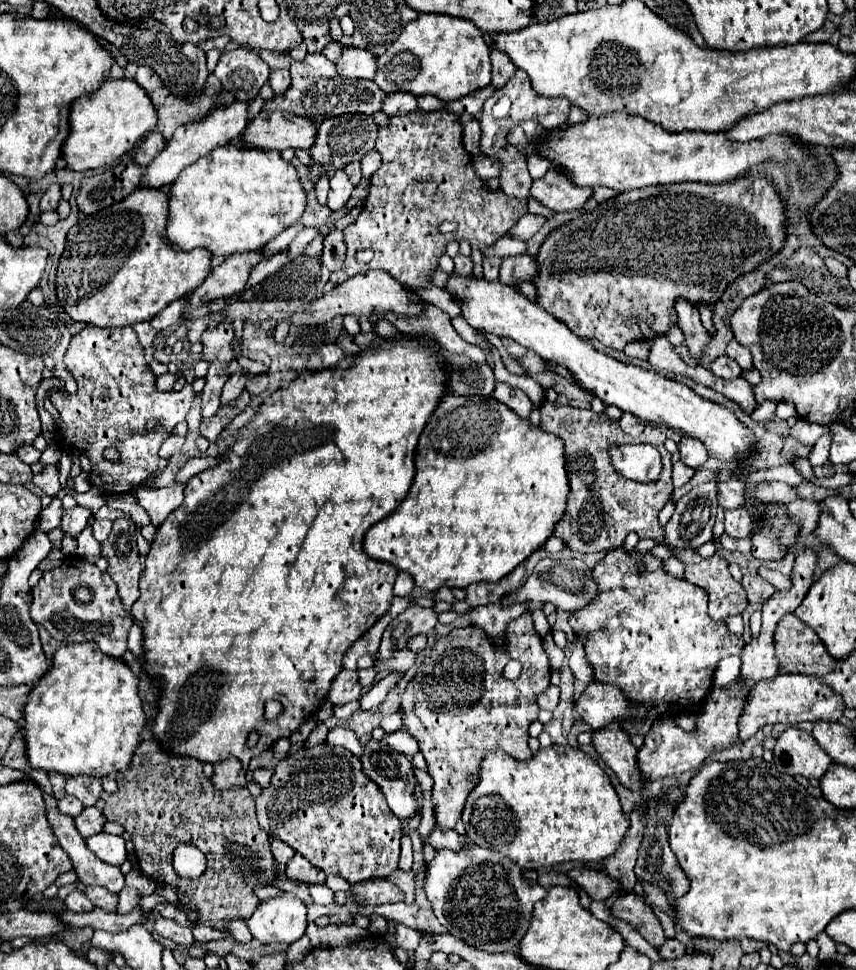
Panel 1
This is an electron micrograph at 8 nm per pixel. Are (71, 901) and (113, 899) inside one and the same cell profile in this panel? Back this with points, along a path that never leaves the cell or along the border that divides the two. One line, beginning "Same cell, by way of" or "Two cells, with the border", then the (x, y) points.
Two cells, with the border (84, 892), (84, 894), (91, 900), (91, 903), (93, 903), (93, 905), (96, 908)

